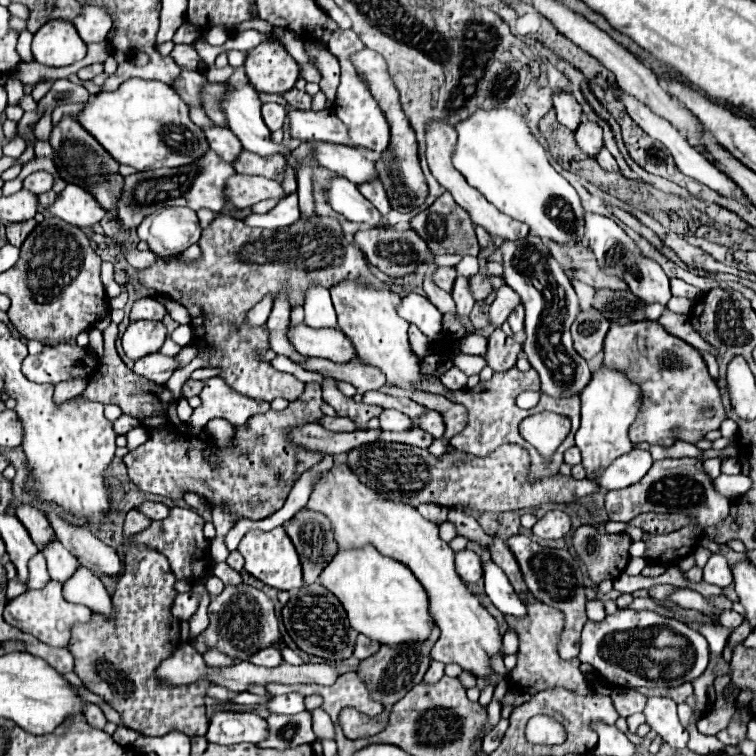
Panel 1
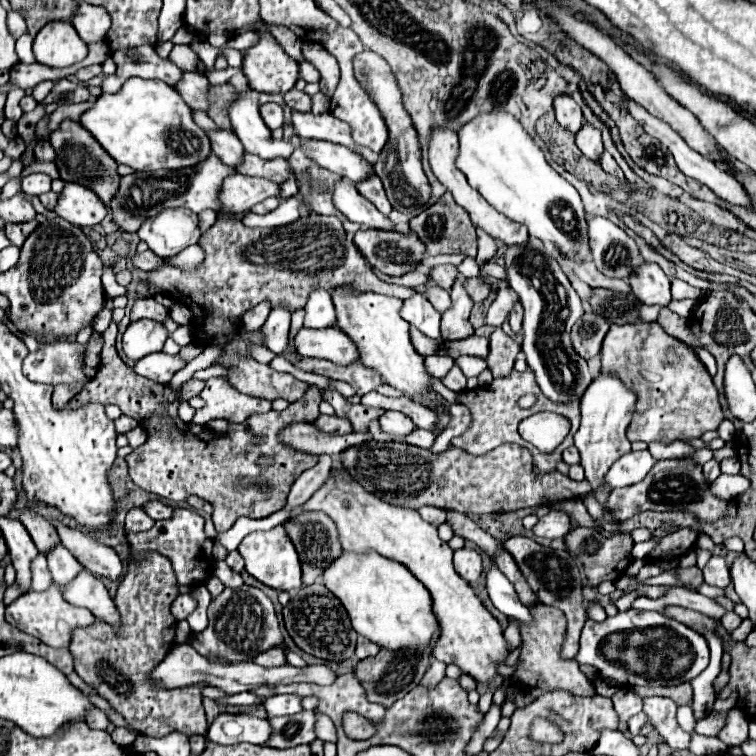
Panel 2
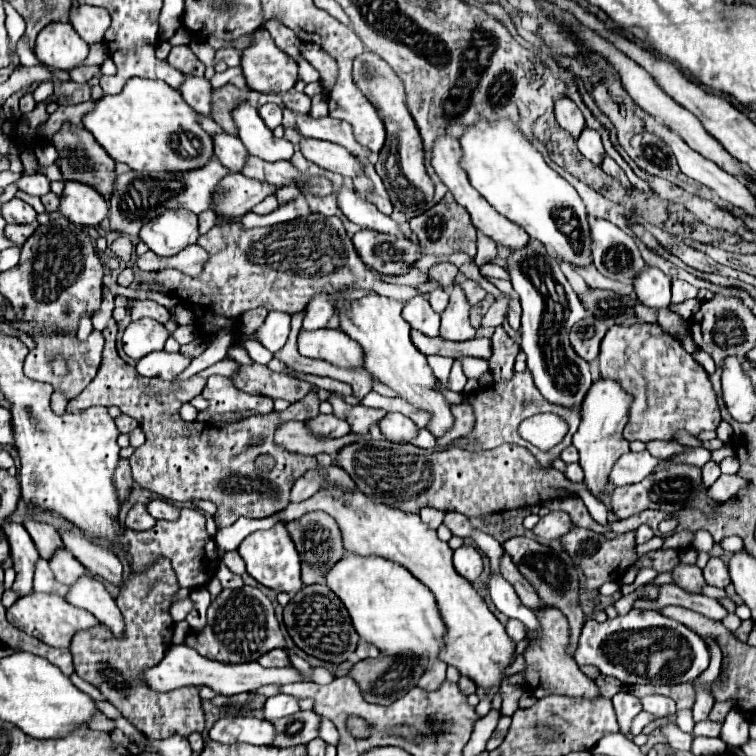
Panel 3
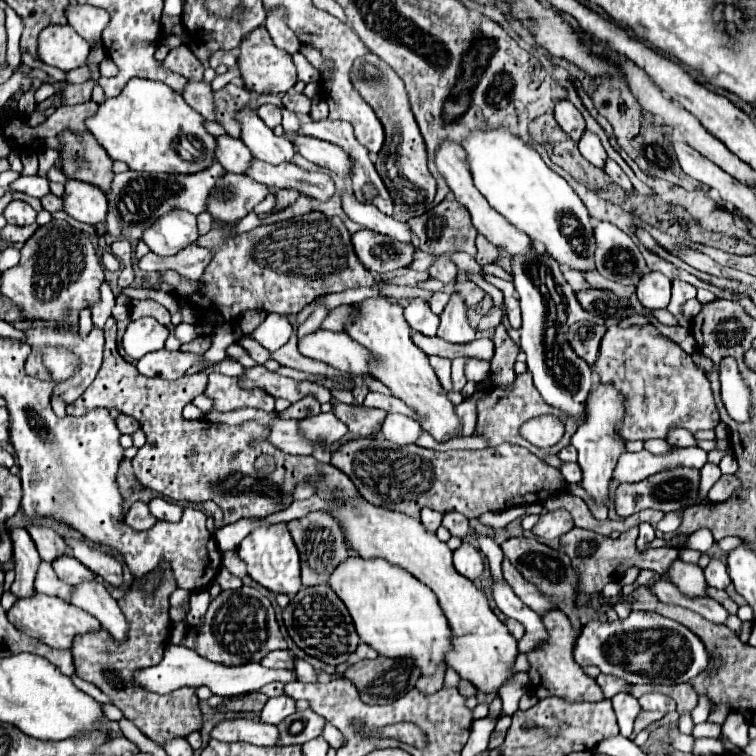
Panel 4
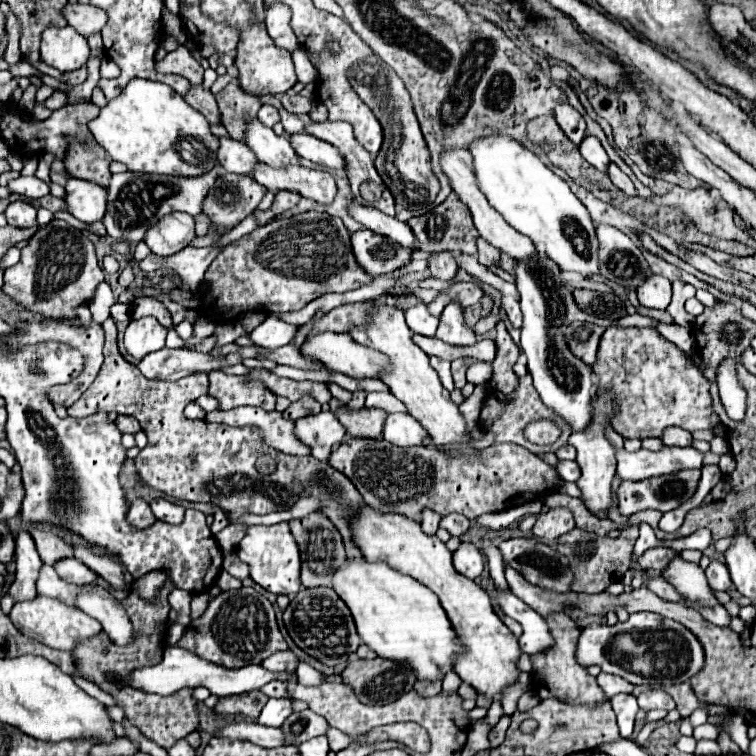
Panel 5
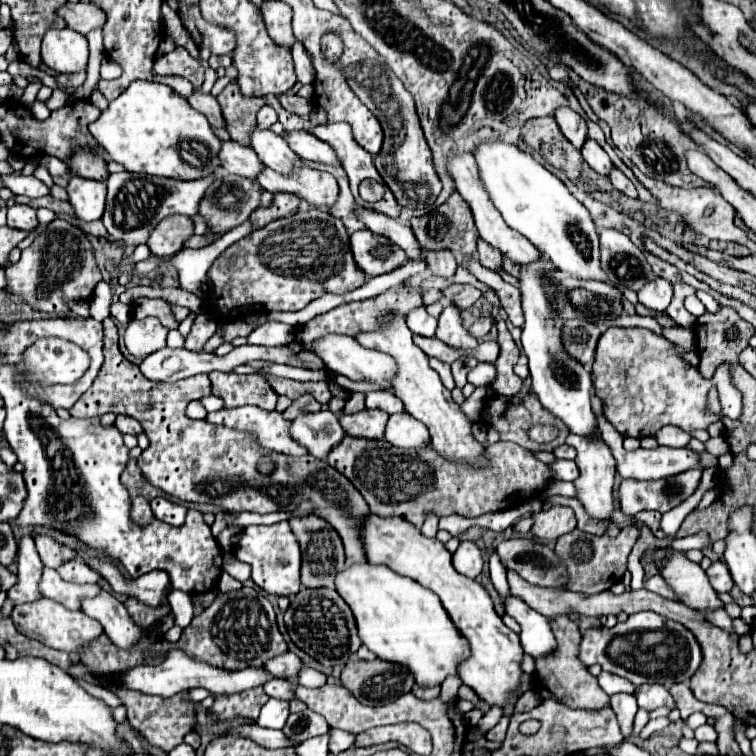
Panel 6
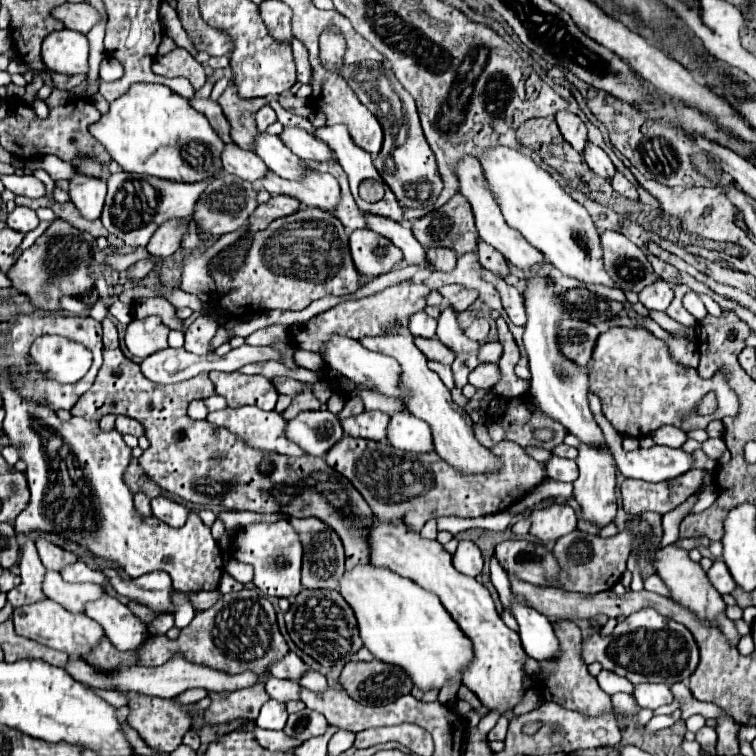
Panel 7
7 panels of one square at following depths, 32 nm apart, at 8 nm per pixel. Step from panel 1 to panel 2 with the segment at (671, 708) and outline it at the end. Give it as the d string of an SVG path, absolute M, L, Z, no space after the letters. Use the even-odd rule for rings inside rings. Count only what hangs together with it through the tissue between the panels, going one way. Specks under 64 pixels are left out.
M664 696L644 698L644 712L654 730L664 738L674 750L684 750L690 744L690 734L684 732L676 720L676 704Z

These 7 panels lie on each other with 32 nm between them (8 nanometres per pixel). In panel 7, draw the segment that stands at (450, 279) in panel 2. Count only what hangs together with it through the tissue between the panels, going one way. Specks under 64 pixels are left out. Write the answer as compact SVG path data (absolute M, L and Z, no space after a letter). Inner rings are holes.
M428 248L426 256L434 272L452 272L456 268L456 254L450 248Z

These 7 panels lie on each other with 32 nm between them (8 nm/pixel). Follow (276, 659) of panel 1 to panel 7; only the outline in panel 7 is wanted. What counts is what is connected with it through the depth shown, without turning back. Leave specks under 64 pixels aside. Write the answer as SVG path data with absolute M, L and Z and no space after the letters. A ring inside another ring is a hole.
M288 652L282 660L274 660L270 666L268 666L270 674L274 678L284 678L284 680L298 680L306 670L308 666L294 654L294 652Z

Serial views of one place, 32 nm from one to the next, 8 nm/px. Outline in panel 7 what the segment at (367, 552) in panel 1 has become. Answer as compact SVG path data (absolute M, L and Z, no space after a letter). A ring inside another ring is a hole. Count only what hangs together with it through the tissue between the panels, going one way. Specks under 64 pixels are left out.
M354 566L338 584L342 598L354 608L360 638L374 658L406 670L420 690L442 688L448 680L462 682L462 668L472 660L472 642L460 632L452 616L432 592L418 588L412 580L380 566Z

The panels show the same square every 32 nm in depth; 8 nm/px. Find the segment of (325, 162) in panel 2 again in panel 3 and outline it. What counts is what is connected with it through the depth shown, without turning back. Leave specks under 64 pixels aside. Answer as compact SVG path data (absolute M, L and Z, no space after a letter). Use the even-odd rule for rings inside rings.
M300 138L300 150L314 164L318 164L318 166L330 170L330 172L342 174L348 180L354 180L362 172L360 160L338 144L330 144L330 142L324 142L324 140Z

